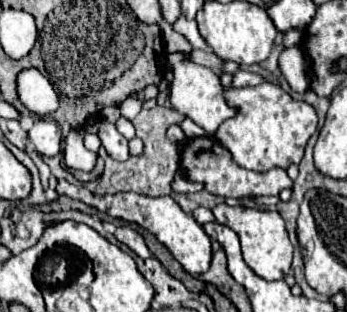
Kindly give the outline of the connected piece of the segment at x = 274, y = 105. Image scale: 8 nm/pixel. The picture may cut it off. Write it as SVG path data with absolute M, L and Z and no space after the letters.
M270 82L248 88L228 88L224 98L228 106L236 110L236 116L218 126L216 140L230 150L238 166L252 172L268 172L270 168L286 170L290 164L300 164L306 142L318 126L316 112L310 104L294 100L288 92Z

